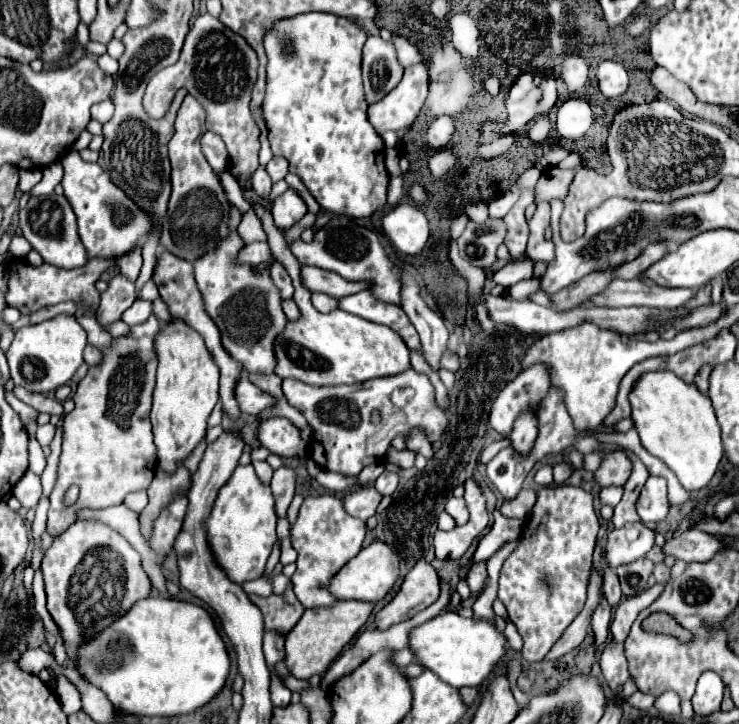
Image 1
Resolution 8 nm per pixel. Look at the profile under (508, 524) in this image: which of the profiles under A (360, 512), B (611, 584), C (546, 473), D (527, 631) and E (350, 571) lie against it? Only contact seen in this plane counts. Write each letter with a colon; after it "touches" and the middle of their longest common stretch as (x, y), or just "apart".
A: apart
B: apart
C: apart
D: touches (521, 530)
E: apart

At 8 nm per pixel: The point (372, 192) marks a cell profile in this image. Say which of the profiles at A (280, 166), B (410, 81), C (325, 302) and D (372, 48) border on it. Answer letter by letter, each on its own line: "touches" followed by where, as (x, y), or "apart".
A: touches (285, 159)
B: touches (371, 122)
C: apart
D: touches (360, 71)

